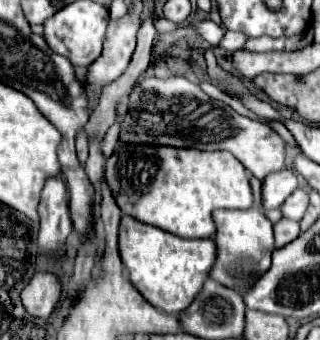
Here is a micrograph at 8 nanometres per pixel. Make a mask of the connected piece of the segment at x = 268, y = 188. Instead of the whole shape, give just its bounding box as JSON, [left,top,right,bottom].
[263,169,297,209]

